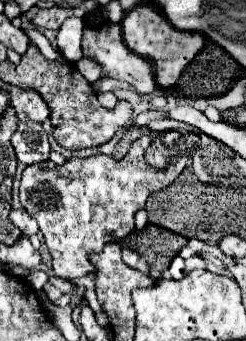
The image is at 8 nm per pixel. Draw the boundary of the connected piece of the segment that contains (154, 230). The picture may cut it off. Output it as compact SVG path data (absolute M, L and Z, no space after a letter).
M148 224L144 230L132 230L128 238L120 240L122 248L130 248L138 252L148 262L150 278L156 278L156 280L162 276L164 270L168 270L172 258L186 244L188 244L188 238L154 224Z

